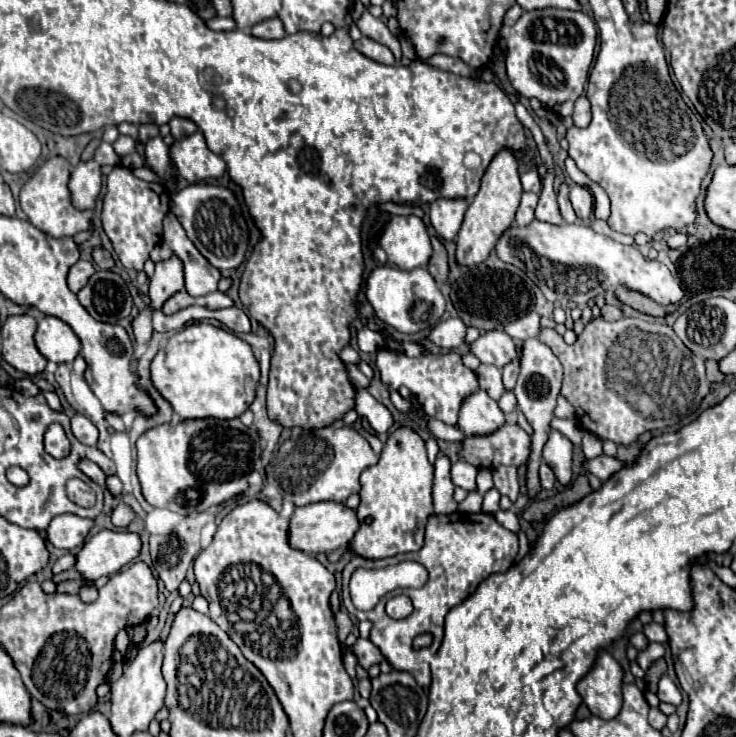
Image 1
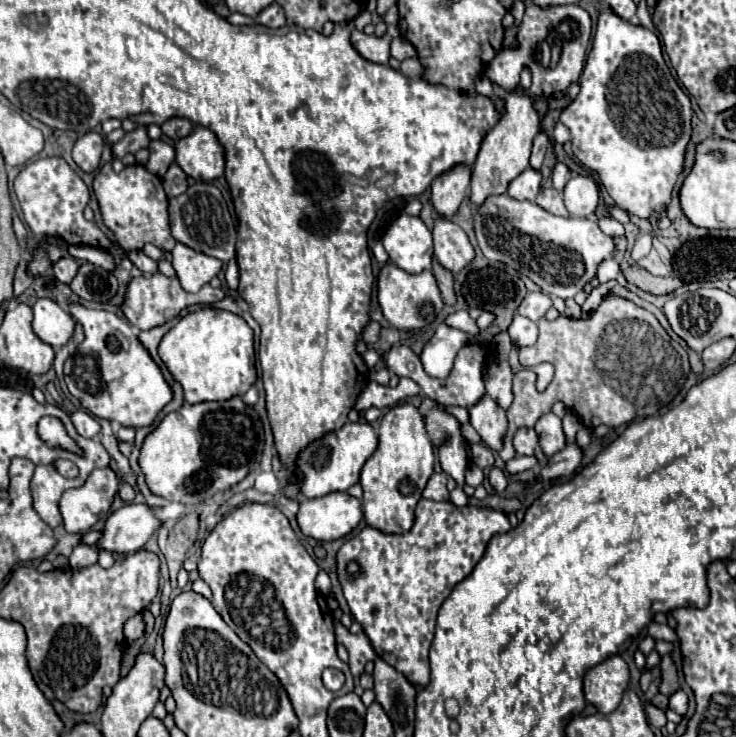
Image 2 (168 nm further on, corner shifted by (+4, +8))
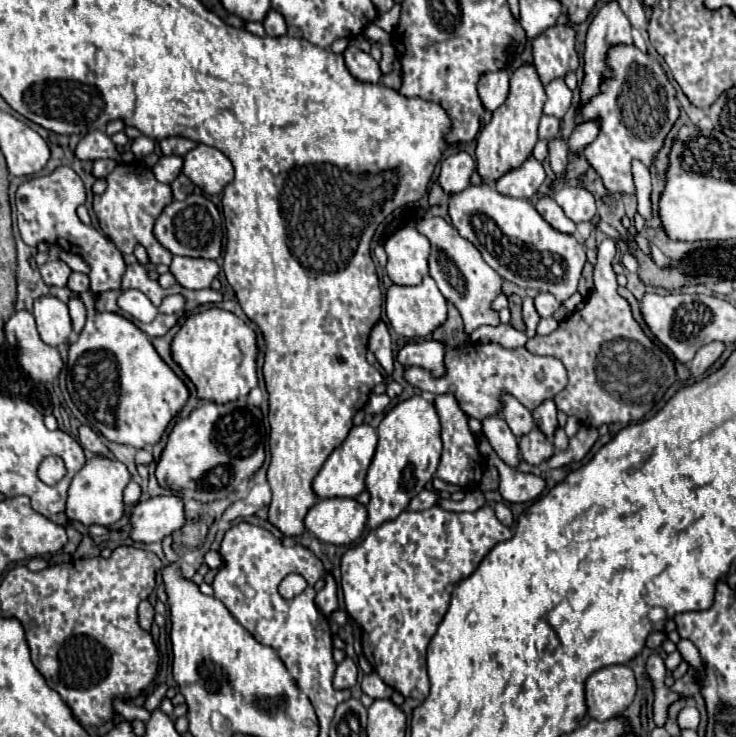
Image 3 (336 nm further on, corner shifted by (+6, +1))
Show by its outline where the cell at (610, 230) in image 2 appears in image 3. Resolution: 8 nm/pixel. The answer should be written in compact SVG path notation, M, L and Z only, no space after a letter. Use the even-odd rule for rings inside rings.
M605 238L597 248L595 286L581 310L575 310L549 336L531 338L525 348L537 356L555 356L567 368L569 382L553 398L557 410L577 416L581 424L599 428L601 424L631 424L643 420L651 408L661 402L667 388L677 380L673 360L663 352L633 318L631 306L617 292L611 260L615 242Z

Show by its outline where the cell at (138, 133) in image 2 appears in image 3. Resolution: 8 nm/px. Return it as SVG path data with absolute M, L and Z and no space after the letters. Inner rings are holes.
M95 160L93 174L95 174L95 178L107 178L115 170L115 166L117 166L115 160Z

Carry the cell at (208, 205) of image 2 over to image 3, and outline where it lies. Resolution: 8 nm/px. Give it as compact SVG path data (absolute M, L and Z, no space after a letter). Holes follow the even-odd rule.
M191 194L183 202L171 202L155 222L155 238L177 256L217 260L223 246L221 214L213 202L201 194Z

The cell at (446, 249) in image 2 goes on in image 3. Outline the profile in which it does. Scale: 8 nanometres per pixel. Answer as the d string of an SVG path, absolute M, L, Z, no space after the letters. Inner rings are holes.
M421 218L415 222L415 228L429 238L431 242L431 256L429 256L429 276L437 282L439 290L447 300L451 300L457 310L461 312L465 334L473 334L479 326L489 324L497 326L499 316L495 310L491 310L491 300L499 294L501 290L501 278L499 274L481 258L479 250L465 240L449 222L443 218Z

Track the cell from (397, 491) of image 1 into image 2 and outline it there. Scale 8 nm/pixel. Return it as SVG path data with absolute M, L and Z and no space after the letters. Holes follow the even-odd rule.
M401 403L381 419L379 447L367 459L361 471L363 487L363 515L367 525L379 527L385 533L405 533L413 525L413 511L421 499L429 477L433 475L435 455L433 443L427 435L423 415L411 403Z

